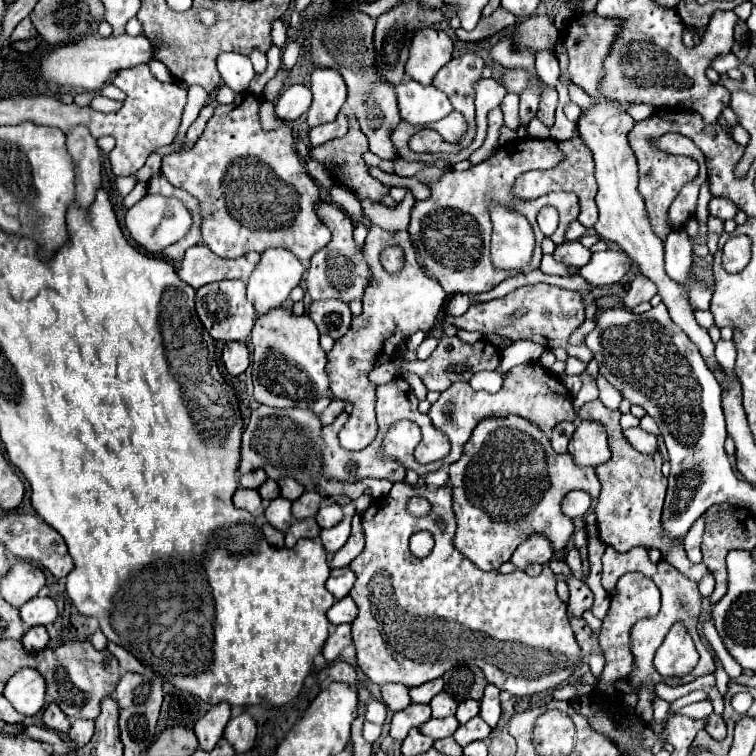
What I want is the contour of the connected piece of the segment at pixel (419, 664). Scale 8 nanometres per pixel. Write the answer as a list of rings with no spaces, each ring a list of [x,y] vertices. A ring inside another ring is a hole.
[[[396,482],[388,496],[374,500],[372,506],[362,514],[362,526],[366,532],[366,548],[350,564],[350,570],[358,578],[350,596],[360,610],[352,622],[352,640],[358,652],[358,666],[374,684],[400,682],[408,688],[414,688],[440,678],[458,662],[474,662],[484,670],[488,682],[496,688],[514,696],[530,696],[556,688],[576,674],[576,664],[582,662],[582,650],[567,618],[566,604],[556,594],[556,576],[548,566],[544,566],[542,574],[536,578],[520,570],[510,574],[484,572],[464,558],[452,546],[456,518],[452,512],[450,486],[428,490],[426,486],[416,488],[406,482]],[[412,496],[426,498],[432,504],[432,512],[424,518],[410,516],[406,512],[406,502]],[[438,522],[444,522],[446,528],[442,530]],[[420,530],[432,532],[436,540],[436,548],[428,558],[416,558],[408,548],[410,536]],[[500,650],[508,650],[512,654],[504,656]]]

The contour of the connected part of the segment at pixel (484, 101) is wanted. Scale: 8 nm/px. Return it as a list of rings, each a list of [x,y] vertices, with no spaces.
[[[492,78],[490,80],[480,80],[476,84],[476,90],[478,90],[476,92],[476,136],[474,136],[474,140],[472,140],[472,144],[468,148],[464,148],[464,150],[460,150],[456,154],[446,154],[446,160],[450,164],[456,164],[460,160],[468,160],[468,156],[482,146],[482,142],[486,138],[486,126],[488,126],[486,114],[492,108],[500,106],[500,102],[502,102],[502,98],[506,94],[504,88],[500,86],[500,82],[492,80]]]

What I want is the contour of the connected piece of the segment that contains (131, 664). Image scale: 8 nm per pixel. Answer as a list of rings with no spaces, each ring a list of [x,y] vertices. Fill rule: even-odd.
[[[108,644],[108,650],[118,658],[118,662],[120,662],[120,668],[124,670],[124,672],[138,672],[138,674],[144,674],[144,666],[128,652],[128,650],[124,650],[122,646],[116,646],[116,644]]]

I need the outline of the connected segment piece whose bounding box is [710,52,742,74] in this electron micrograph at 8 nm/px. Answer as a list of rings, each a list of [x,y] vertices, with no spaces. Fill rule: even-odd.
[[[724,54],[724,56],[718,56],[718,60],[714,60],[710,66],[718,72],[718,74],[724,74],[724,72],[728,72],[728,70],[732,70],[733,68],[738,68],[742,64],[740,62],[740,58],[736,56],[736,54]]]

